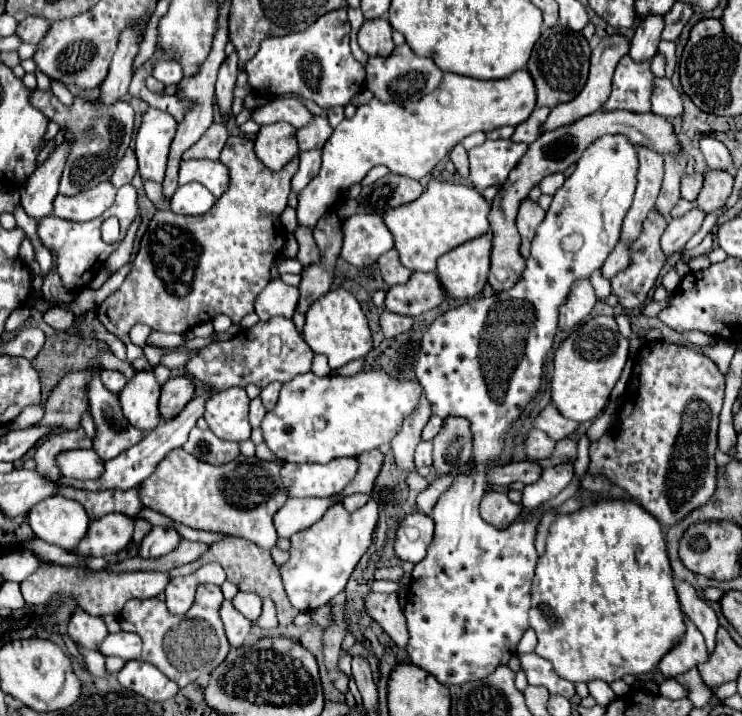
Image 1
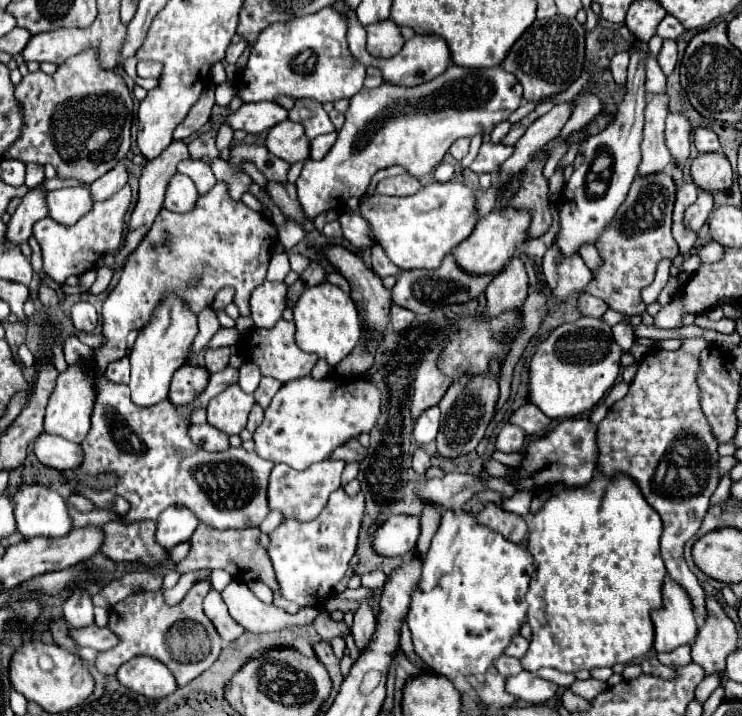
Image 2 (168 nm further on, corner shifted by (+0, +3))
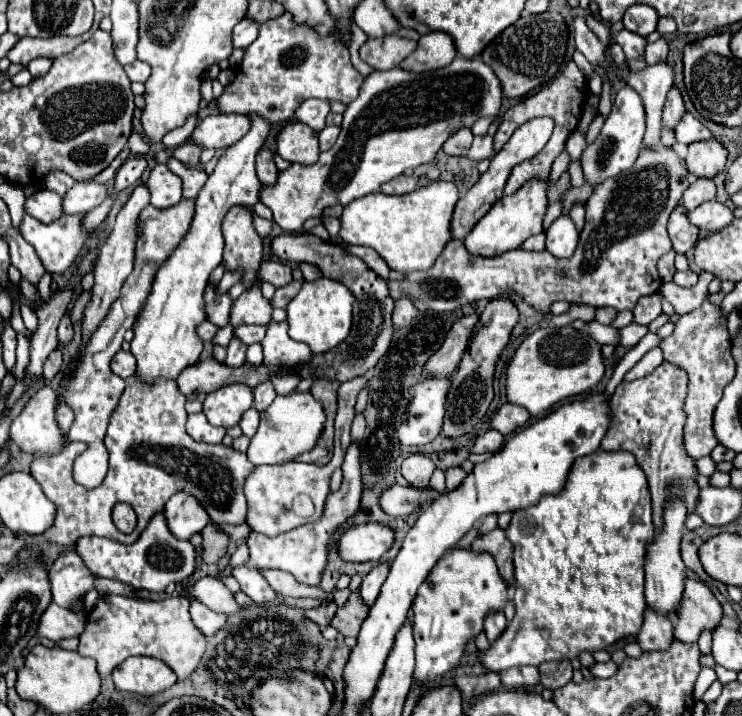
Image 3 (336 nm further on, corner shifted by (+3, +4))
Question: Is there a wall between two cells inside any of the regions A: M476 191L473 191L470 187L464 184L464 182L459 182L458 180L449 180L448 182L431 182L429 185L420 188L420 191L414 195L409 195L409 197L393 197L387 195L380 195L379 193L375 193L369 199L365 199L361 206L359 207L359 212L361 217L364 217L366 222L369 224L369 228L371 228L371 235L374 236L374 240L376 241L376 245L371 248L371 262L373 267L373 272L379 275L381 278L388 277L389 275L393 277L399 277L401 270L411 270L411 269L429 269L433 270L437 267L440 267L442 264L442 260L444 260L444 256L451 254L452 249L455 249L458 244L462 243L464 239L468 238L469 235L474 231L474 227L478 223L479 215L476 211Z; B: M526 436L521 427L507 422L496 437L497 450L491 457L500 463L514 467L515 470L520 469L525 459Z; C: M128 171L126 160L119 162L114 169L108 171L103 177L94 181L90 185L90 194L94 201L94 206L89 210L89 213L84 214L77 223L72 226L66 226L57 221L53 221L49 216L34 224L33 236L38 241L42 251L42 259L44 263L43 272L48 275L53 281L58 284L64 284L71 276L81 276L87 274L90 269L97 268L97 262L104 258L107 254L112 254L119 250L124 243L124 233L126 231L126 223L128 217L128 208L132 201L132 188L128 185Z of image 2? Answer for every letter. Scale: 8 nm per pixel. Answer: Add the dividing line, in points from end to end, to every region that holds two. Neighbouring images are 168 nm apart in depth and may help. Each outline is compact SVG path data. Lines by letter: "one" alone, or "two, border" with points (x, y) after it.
A: two, border (376, 244), (383, 249), (385, 254), (400, 270)
B: two, border (497, 450), (511, 452), (524, 452)
C: two, border (127, 184), (122, 186), (112, 196), (94, 202)

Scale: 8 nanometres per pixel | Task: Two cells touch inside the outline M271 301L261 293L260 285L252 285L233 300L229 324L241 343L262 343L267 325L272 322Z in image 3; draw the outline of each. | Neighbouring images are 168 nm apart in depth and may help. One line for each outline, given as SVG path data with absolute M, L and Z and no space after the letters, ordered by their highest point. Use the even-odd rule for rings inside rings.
M252 285L233 300L229 324L233 329L241 325L269 325L273 309L271 301L263 297L260 285Z
M241 325L234 329L237 339L247 345L262 343L265 333L267 333L267 325Z

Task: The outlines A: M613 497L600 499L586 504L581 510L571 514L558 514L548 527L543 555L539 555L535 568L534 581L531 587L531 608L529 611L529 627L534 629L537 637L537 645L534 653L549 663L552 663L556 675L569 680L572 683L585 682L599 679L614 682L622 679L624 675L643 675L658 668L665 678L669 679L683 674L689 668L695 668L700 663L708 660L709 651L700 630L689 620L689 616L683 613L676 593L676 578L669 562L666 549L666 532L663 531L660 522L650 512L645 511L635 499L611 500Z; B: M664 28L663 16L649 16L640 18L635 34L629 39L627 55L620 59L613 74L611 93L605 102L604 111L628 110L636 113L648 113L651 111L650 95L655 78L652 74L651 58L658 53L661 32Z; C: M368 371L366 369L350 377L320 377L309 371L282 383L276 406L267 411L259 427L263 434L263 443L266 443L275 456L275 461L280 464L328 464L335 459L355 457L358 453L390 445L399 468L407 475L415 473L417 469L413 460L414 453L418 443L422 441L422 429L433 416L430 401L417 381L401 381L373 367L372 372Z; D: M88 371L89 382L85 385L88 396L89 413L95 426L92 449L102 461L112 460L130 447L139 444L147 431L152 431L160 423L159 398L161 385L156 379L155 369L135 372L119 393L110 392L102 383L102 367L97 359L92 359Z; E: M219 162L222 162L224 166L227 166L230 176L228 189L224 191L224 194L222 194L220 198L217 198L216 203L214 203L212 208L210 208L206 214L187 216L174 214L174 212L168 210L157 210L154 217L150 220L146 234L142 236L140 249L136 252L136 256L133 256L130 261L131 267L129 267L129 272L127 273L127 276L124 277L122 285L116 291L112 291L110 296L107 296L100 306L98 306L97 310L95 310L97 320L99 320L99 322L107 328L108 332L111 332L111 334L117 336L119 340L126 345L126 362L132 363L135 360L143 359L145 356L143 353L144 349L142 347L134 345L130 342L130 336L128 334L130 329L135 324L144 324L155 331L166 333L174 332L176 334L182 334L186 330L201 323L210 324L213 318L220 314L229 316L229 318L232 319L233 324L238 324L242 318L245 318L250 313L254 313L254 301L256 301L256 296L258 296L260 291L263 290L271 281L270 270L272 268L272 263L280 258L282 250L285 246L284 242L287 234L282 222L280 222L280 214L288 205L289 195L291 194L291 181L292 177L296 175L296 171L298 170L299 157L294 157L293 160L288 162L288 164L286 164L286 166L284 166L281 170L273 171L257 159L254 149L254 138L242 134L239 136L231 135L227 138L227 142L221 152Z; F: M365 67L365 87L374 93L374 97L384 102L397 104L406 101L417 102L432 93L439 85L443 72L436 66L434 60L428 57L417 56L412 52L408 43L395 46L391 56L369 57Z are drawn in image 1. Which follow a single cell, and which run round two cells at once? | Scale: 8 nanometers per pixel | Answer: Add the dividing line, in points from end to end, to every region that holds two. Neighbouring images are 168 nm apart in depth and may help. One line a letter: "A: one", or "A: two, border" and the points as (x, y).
A: two, border (684, 614), (682, 616), (684, 631), (660, 658), (657, 667)
B: two, border (627, 54), (634, 62), (645, 62), (650, 59)
C: two, border (422, 392), (415, 407), (402, 421), (390, 445)
D: two, border (119, 393), (119, 404), (123, 414), (130, 423), (145, 432)
E: one
F: one

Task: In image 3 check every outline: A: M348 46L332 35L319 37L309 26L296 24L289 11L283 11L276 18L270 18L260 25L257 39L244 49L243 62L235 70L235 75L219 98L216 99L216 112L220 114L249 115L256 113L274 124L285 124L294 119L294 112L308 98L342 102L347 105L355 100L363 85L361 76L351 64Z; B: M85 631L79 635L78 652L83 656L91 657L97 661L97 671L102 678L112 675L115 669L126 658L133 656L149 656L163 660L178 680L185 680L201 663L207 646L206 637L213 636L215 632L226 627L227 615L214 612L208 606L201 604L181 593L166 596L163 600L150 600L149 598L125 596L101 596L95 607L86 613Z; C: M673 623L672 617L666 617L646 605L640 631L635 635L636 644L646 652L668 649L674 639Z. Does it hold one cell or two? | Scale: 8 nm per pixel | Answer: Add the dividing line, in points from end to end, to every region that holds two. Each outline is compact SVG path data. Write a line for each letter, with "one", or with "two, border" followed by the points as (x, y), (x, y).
A: one
B: two, border (190, 599), (188, 605), (189, 617), (192, 623), (206, 636)
C: one

